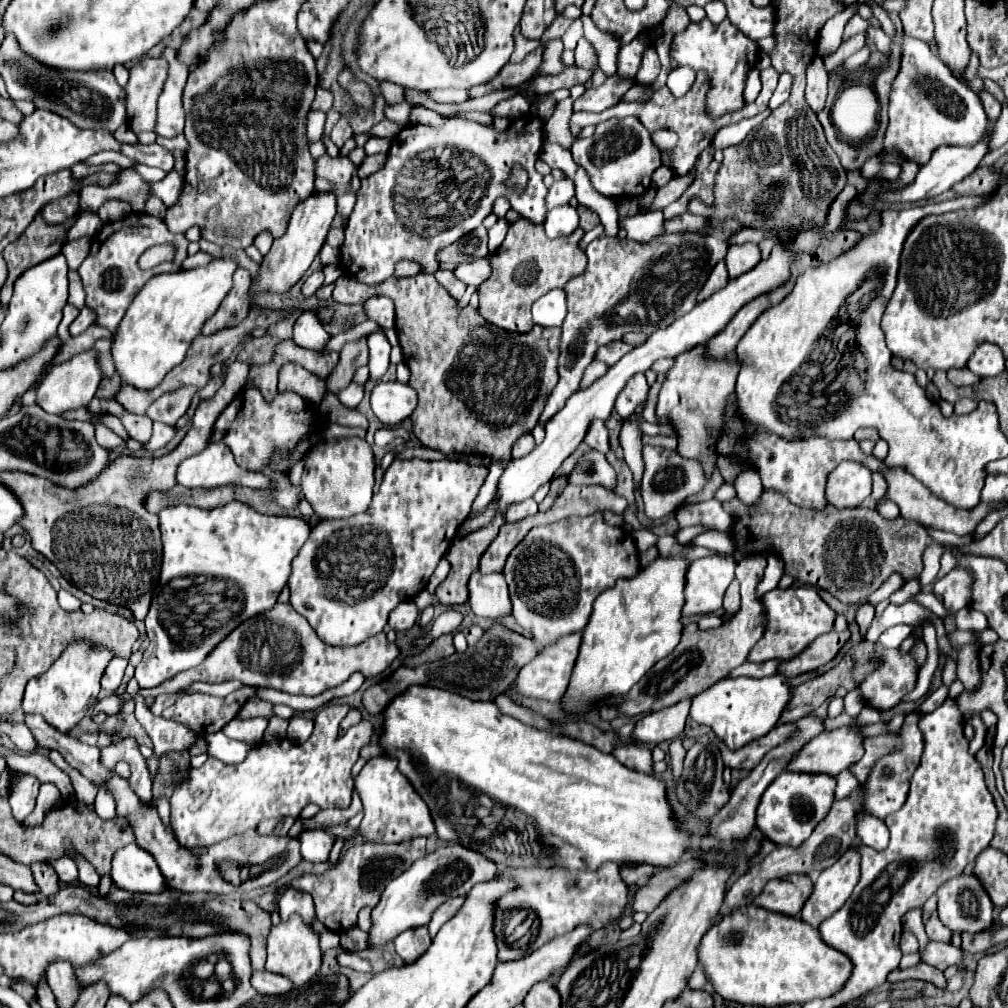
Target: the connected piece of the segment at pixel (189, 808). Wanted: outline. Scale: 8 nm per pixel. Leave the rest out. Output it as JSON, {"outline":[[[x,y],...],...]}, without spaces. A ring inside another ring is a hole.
{"outline":[[[328,704],[324,710],[320,710],[314,718],[314,734],[304,744],[296,744],[288,738],[284,738],[282,742],[274,740],[270,744],[262,744],[250,750],[246,760],[240,764],[224,764],[218,758],[208,758],[202,768],[190,768],[182,772],[180,784],[174,788],[174,794],[170,798],[172,828],[178,844],[186,848],[214,846],[230,836],[242,834],[246,830],[256,830],[260,820],[272,816],[298,816],[302,808],[310,802],[318,804],[320,808],[348,808],[354,792],[354,780],[350,776],[350,770],[358,760],[360,748],[366,746],[372,736],[372,724],[366,720],[352,726],[344,736],[338,736],[338,726],[348,710],[348,704]],[[186,774],[190,774],[190,782],[184,780]]]}

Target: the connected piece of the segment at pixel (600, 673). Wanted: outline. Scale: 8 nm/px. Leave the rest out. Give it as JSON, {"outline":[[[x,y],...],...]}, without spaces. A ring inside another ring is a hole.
{"outline":[[[658,558],[650,566],[644,566],[634,578],[618,580],[612,588],[596,598],[592,616],[582,630],[582,644],[570,686],[560,700],[560,710],[564,716],[580,718],[606,704],[610,698],[624,696],[634,684],[638,684],[638,680],[642,680],[642,676],[646,676],[646,672],[658,660],[666,658],[676,648],[682,634],[680,610],[684,606],[684,574],[688,564],[690,562],[684,558]]]}

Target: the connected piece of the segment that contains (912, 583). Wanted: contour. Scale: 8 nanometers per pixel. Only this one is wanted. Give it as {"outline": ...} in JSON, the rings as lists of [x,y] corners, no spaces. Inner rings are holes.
{"outline":[[[918,578],[908,580],[908,582],[904,582],[904,586],[902,586],[898,592],[894,592],[894,594],[890,596],[890,602],[892,602],[892,604],[904,604],[904,602],[912,600],[918,592],[920,592],[920,580],[918,580]]]}

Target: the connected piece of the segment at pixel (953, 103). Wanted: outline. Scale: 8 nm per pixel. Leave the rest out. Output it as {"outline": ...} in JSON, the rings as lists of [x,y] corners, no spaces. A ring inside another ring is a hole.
{"outline":[[[904,36],[902,42],[902,68],[892,84],[890,94],[890,124],[884,138],[884,148],[898,148],[908,160],[926,164],[934,148],[942,144],[970,146],[986,136],[988,116],[982,100],[968,86],[958,82],[948,66],[930,52],[928,44]]]}

